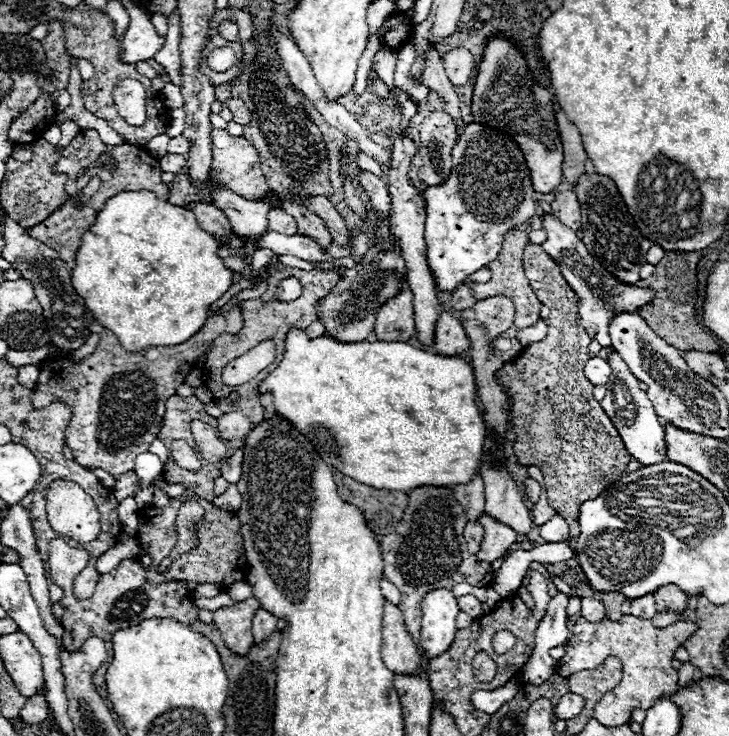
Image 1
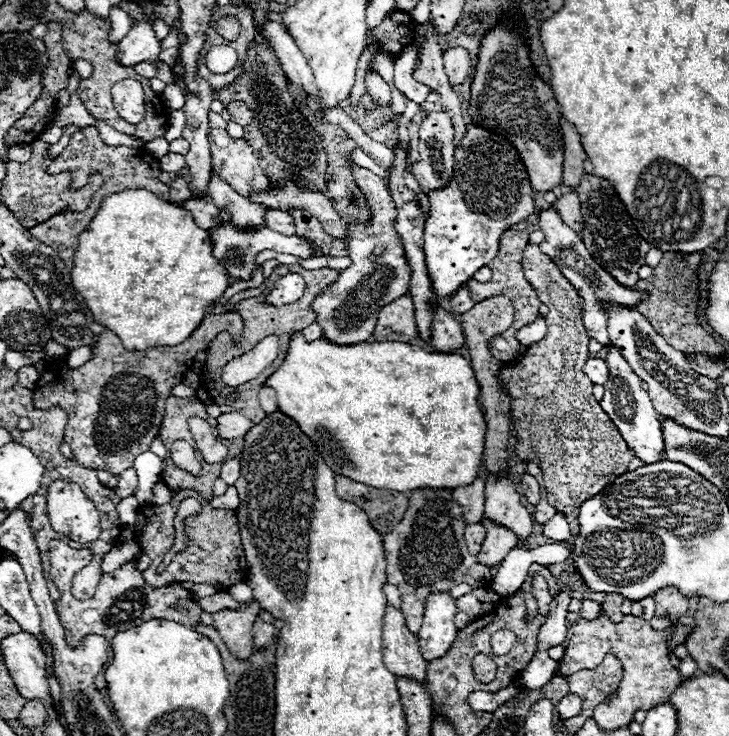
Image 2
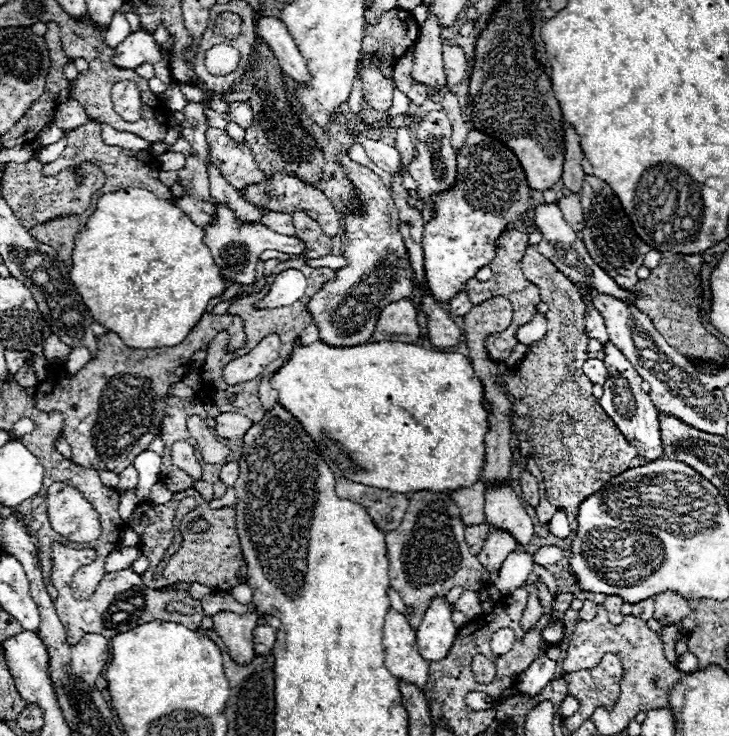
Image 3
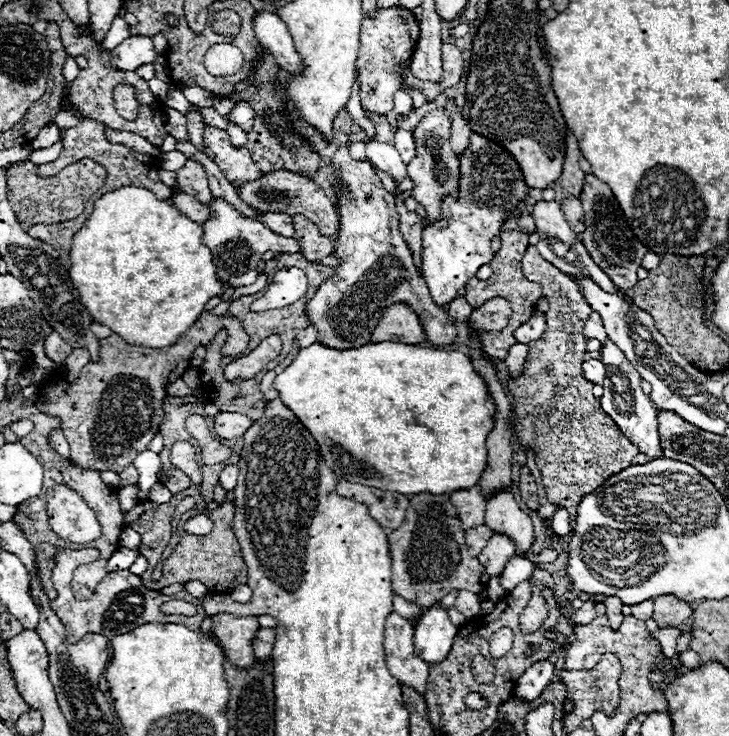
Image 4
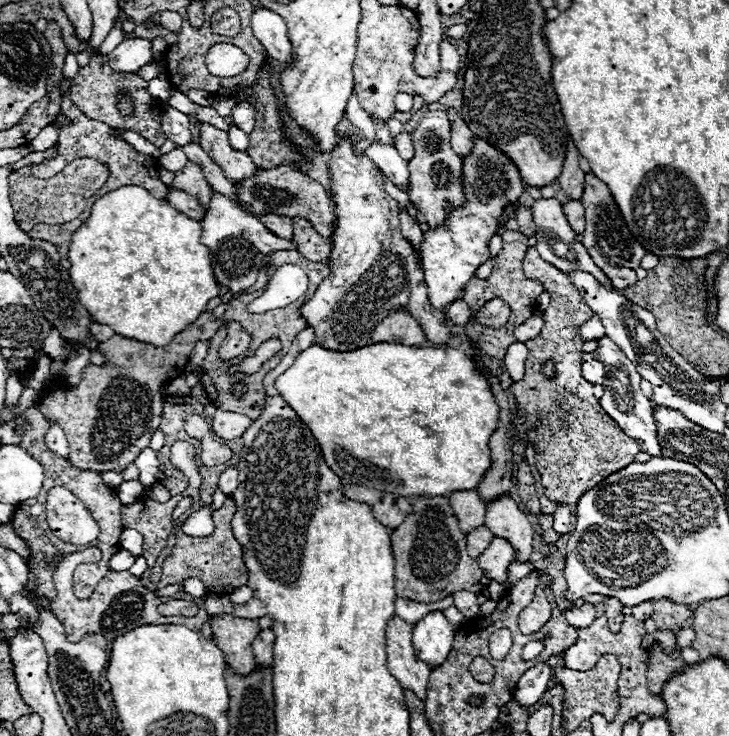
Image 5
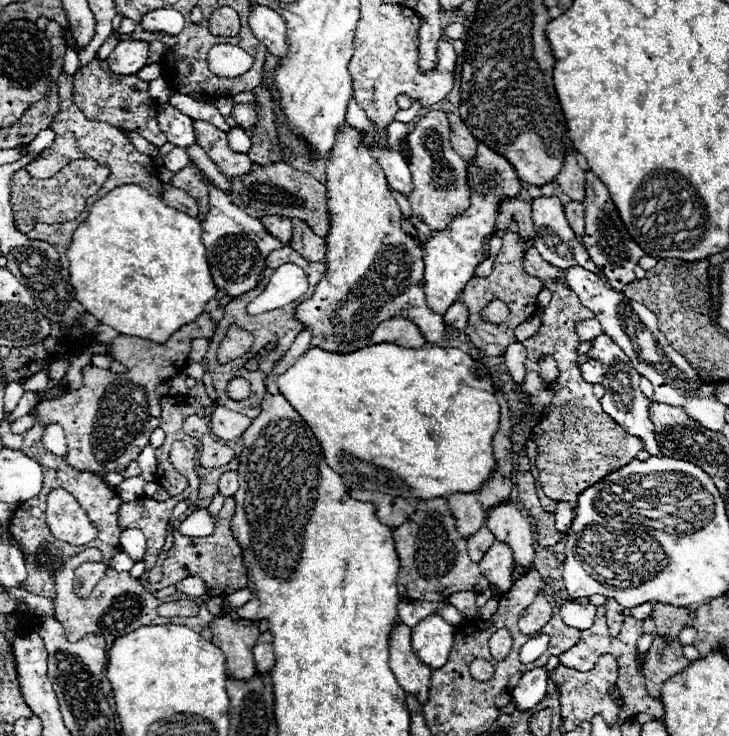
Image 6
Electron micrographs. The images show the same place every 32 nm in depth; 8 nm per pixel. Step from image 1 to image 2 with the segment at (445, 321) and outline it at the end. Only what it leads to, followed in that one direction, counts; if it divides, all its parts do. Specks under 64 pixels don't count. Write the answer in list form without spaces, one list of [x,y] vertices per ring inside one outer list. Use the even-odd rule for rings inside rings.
[[[438,308],[436,310],[436,316],[434,316],[434,324],[432,324],[432,346],[438,350],[438,352],[454,352],[458,348],[462,348],[466,342],[464,342],[464,330],[462,326],[456,322],[456,318]]]

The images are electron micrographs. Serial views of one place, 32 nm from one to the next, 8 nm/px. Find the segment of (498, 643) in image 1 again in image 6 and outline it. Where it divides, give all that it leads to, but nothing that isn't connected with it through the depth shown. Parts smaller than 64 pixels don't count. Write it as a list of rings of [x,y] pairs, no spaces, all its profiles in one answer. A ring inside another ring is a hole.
[[[498,629],[489,639],[490,653],[496,660],[504,660],[510,648],[512,648],[512,637],[506,629]]]

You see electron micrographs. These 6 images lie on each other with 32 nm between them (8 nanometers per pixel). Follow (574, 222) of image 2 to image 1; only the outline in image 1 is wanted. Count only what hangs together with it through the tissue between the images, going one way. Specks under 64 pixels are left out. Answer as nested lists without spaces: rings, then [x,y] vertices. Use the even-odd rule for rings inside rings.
[[[566,190],[566,192],[558,192],[552,206],[552,214],[558,216],[558,220],[562,224],[566,224],[572,230],[580,230],[582,222],[580,222],[580,204],[574,192]]]

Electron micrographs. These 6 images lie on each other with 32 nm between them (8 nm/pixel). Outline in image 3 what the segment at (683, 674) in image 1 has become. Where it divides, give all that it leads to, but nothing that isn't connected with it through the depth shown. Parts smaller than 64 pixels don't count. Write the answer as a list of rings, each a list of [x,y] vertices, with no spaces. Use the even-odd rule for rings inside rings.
[[[686,652],[686,656],[680,656],[678,660],[680,660],[680,662],[678,662],[678,670],[680,670],[682,674],[692,674],[692,672],[698,670],[698,660],[696,660],[690,652]]]

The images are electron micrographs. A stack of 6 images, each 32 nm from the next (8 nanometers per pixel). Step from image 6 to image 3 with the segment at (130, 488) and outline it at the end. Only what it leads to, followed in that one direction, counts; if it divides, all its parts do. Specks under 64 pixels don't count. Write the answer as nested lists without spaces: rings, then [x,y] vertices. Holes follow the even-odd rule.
[[[130,492],[130,494],[126,494],[126,496],[122,496],[120,498],[120,504],[118,504],[118,512],[120,512],[120,518],[122,518],[122,522],[130,522],[130,516],[134,514],[134,508],[136,508],[136,504],[138,504],[138,498],[136,498],[136,494],[134,492]]]

